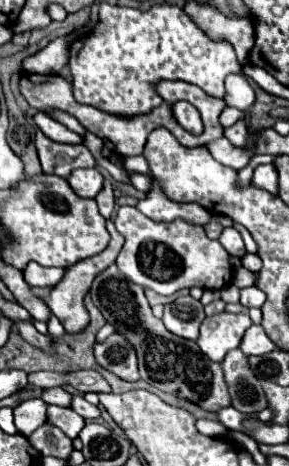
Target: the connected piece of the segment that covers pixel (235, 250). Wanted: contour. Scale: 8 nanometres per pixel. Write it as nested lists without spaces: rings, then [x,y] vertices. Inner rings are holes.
[[[227,227],[227,229],[223,229],[223,233],[221,233],[221,237],[219,237],[219,243],[229,251],[229,255],[233,255],[233,257],[243,257],[245,253],[247,253],[247,249],[245,249],[245,243],[243,243],[243,237],[241,237],[241,233],[235,229],[235,227]]]

